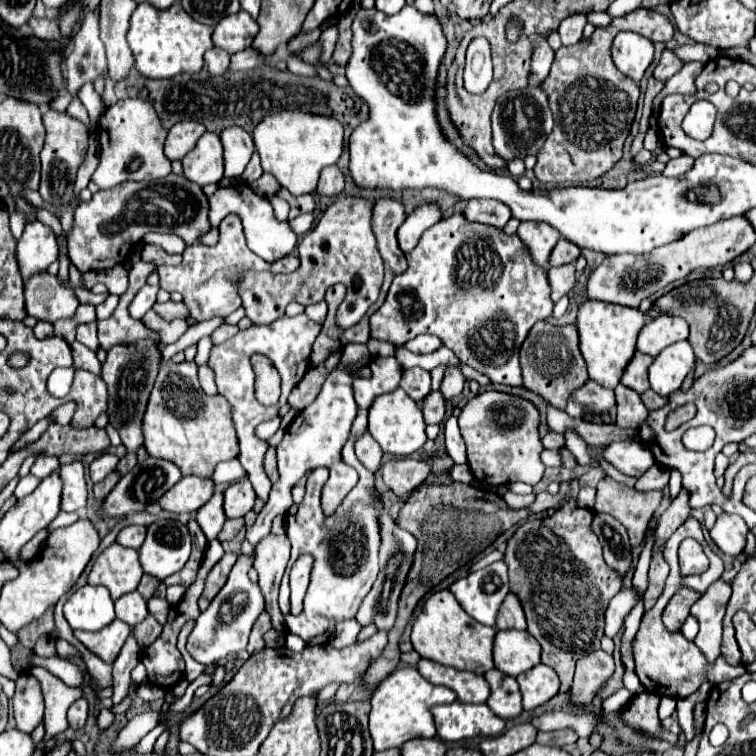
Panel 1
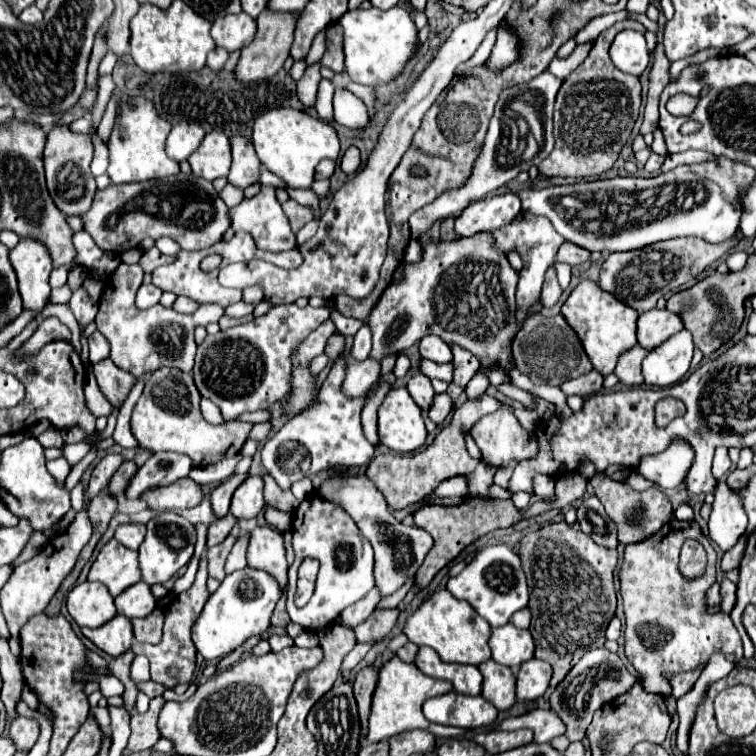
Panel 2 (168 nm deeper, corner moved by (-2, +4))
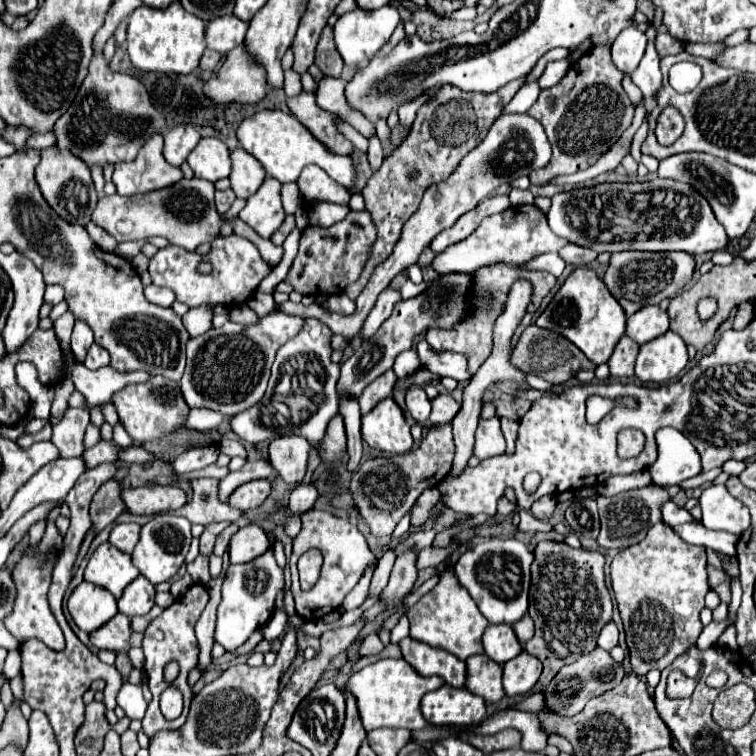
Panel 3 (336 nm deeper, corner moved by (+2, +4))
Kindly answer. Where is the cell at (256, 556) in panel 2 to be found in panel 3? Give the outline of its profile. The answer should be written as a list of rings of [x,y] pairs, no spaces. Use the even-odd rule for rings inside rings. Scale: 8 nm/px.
[[[256,523],[246,525],[240,529],[232,541],[230,541],[230,561],[232,563],[248,563],[254,561],[256,557],[264,555],[270,549],[270,541],[264,533],[264,529]]]

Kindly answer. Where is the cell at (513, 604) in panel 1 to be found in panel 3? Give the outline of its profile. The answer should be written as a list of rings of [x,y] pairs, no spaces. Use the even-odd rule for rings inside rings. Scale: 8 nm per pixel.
[[[524,615],[520,621],[516,621],[516,623],[512,625],[512,629],[514,629],[518,641],[524,645],[524,643],[534,635],[534,621],[530,619],[530,615]]]

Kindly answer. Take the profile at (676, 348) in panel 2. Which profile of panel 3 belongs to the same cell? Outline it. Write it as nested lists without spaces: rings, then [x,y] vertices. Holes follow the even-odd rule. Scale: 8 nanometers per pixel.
[[[672,331],[640,347],[636,359],[636,377],[644,383],[666,383],[674,379],[688,363],[684,339]]]

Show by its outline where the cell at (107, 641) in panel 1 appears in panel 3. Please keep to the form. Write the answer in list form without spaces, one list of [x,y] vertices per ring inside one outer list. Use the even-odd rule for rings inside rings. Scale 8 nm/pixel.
[[[118,613],[114,619],[104,623],[100,629],[90,633],[90,643],[98,649],[128,651],[130,649],[130,617]]]

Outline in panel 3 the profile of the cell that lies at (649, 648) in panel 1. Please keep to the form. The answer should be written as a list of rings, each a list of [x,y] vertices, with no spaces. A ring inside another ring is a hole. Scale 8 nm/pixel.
[[[656,523],[646,539],[636,545],[622,549],[610,565],[612,589],[618,603],[620,617],[624,621],[626,645],[630,651],[630,665],[636,675],[646,675],[650,669],[666,669],[676,657],[684,655],[700,637],[704,625],[700,621],[700,611],[704,609],[704,595],[708,593],[708,573],[706,573],[706,549],[686,543],[670,525]]]

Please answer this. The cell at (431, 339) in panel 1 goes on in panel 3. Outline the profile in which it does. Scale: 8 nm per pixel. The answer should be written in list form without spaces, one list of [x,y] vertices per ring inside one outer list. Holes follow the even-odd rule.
[[[420,339],[416,345],[422,367],[432,371],[438,377],[452,377],[456,381],[468,381],[472,375],[466,367],[466,357],[452,351],[436,351],[428,345],[428,341]]]

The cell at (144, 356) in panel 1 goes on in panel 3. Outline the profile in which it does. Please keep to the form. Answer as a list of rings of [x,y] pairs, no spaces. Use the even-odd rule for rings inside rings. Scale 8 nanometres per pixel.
[[[116,479],[106,481],[94,495],[90,505],[92,525],[94,531],[102,531],[106,525],[110,525],[122,511],[126,509],[122,501],[122,485]]]

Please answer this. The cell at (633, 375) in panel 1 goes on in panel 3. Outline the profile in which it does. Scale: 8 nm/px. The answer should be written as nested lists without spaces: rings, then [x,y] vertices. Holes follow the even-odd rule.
[[[624,335],[618,341],[618,345],[608,361],[610,375],[612,377],[634,377],[634,363],[636,363],[638,351],[640,351],[640,345]]]

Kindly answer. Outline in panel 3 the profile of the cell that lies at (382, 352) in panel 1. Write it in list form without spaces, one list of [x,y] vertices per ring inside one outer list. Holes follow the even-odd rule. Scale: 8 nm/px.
[[[388,369],[386,373],[382,373],[382,377],[374,379],[374,381],[362,391],[362,395],[358,397],[362,415],[368,415],[368,413],[374,409],[376,403],[380,403],[382,399],[386,399],[386,397],[392,395],[394,381],[396,381],[396,375],[394,375],[392,369]]]

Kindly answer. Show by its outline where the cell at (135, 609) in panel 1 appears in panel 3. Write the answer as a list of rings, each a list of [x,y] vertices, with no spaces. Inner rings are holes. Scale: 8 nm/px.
[[[140,575],[124,589],[122,597],[118,599],[118,611],[128,617],[144,615],[148,609],[154,607],[154,595],[154,585]]]

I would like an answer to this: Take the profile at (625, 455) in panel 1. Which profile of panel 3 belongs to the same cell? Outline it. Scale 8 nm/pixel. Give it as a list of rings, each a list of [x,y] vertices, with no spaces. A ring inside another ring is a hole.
[[[674,427],[656,433],[658,459],[648,467],[652,481],[660,487],[674,487],[700,473],[700,457],[694,445]]]

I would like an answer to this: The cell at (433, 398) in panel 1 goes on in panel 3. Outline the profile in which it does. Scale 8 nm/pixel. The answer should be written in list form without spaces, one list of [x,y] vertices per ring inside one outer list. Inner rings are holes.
[[[438,395],[432,399],[432,413],[430,423],[448,423],[454,419],[454,413],[460,409],[460,405],[452,399],[452,395]]]

